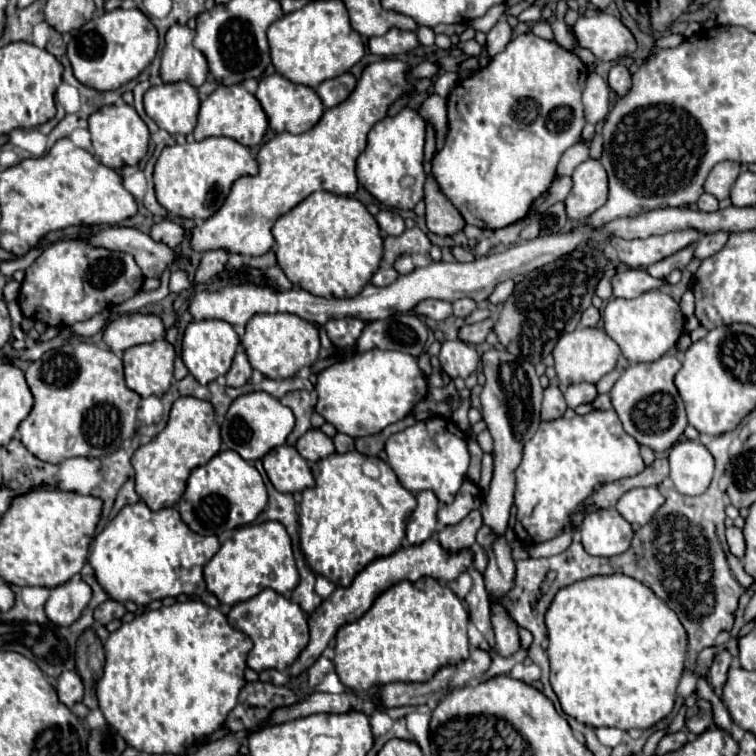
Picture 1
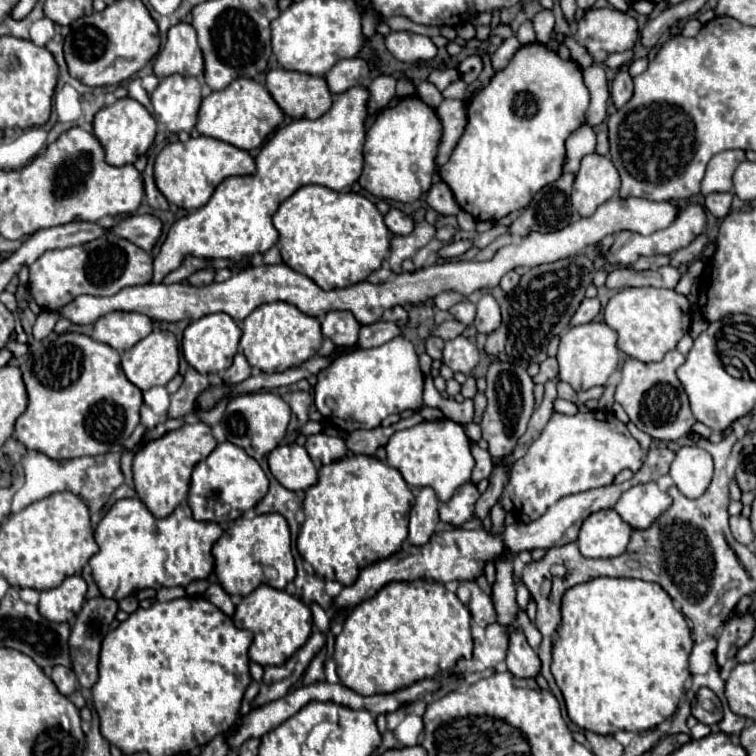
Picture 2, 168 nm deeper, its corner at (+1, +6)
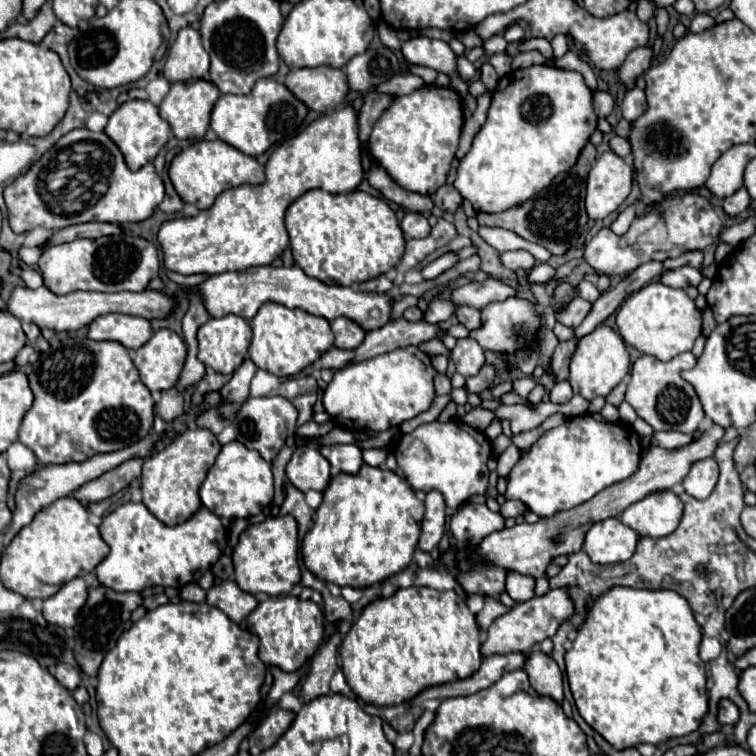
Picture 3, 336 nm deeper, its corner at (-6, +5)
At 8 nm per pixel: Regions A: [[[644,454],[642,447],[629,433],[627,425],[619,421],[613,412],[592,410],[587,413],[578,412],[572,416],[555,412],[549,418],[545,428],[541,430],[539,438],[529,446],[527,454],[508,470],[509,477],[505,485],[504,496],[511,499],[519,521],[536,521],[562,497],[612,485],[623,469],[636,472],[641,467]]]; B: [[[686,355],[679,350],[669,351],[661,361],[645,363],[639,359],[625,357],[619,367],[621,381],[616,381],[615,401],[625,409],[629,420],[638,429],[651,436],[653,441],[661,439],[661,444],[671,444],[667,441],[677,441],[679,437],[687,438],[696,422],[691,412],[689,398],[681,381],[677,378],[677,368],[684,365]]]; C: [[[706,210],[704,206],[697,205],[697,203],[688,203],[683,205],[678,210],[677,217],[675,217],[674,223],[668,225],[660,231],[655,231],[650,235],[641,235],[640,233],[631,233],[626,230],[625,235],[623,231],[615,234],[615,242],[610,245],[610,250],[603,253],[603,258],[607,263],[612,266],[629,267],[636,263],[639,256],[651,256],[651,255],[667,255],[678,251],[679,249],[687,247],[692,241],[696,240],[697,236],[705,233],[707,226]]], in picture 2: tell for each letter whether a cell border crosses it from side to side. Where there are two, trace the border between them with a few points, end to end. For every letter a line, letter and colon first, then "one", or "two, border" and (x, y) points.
A: one
B: one
C: one

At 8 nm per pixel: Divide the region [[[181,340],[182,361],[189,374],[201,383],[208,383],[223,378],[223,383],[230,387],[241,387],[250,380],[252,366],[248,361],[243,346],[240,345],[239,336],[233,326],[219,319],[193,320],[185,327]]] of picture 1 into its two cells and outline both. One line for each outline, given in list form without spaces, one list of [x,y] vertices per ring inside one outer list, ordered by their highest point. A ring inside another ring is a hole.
[[[219,319],[193,320],[185,327],[183,335],[181,360],[190,372],[189,374],[201,385],[208,385],[224,378],[230,370],[233,357],[240,345],[239,336],[233,326]]]
[[[239,345],[233,357],[230,370],[223,378],[223,383],[230,387],[241,387],[250,380],[252,370],[243,346]]]

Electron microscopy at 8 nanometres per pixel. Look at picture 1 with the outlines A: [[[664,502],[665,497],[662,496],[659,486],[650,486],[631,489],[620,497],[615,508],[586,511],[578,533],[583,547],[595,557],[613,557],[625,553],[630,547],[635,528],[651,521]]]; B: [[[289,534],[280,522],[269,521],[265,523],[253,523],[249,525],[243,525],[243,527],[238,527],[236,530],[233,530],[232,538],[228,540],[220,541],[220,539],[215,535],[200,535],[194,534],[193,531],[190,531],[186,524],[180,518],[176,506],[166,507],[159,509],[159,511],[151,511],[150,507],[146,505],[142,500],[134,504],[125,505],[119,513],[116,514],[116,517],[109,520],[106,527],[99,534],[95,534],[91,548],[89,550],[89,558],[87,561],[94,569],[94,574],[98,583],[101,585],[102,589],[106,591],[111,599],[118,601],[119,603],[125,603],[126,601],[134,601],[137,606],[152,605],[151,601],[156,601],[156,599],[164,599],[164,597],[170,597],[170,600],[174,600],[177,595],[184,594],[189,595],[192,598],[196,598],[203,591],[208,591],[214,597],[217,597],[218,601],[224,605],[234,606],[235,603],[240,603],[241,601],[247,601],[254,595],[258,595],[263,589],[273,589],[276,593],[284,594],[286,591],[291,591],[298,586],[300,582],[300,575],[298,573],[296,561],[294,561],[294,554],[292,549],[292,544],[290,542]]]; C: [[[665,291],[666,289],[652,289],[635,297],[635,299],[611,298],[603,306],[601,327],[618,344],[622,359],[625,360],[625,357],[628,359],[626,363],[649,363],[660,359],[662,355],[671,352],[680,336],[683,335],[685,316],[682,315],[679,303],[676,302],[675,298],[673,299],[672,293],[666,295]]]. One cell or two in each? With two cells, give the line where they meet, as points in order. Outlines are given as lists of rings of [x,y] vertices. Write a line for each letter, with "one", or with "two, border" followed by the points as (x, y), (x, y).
A: two, border (614, 508), (624, 518), (634, 528)
B: two, border (221, 541), (217, 551), (205, 563), (202, 569), (203, 581), (207, 589)
C: one

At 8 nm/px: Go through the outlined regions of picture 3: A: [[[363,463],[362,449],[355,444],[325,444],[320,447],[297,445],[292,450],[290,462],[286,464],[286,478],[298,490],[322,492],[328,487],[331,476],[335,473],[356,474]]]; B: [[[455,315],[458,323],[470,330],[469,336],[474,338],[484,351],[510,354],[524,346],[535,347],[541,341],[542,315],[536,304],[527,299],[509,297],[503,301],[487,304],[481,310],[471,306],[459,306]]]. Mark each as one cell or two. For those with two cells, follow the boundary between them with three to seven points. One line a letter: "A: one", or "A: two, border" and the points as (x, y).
A: two, border (318, 447), (319, 453), (328, 462), (330, 471), (333, 474)
B: two, border (481, 310), (479, 326), (470, 331)

